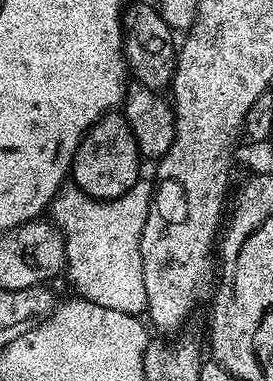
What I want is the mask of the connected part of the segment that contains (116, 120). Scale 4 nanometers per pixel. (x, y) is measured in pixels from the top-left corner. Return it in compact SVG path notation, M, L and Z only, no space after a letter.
M110 113L85 134L74 153L71 183L91 199L118 199L137 184L142 174L141 164L143 158L124 114Z

